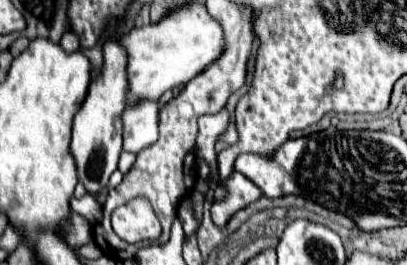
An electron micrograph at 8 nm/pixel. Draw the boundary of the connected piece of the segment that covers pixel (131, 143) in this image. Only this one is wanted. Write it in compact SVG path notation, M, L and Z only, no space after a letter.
M141 101L133 107L125 109L125 135L123 149L139 153L141 149L153 145L157 141L157 121L159 121L159 105L157 101Z

